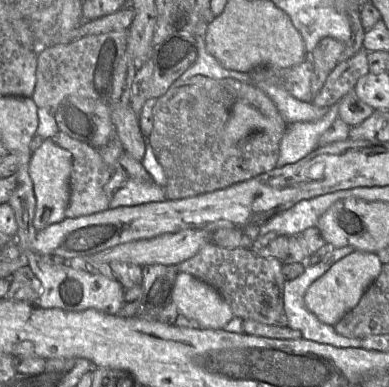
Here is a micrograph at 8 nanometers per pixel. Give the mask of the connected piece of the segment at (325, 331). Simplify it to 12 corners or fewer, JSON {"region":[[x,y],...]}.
{"region":[[334,249],[301,276],[284,283],[287,327],[303,339],[361,348],[361,339],[339,335],[305,306],[307,289],[337,261],[354,252]]}

